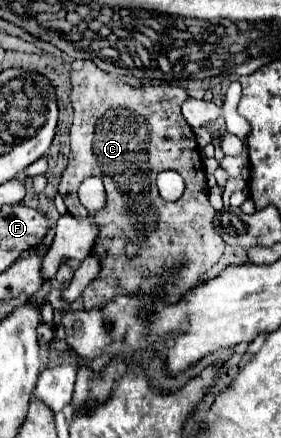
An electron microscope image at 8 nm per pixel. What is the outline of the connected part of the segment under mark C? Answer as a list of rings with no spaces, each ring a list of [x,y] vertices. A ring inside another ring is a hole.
[[[83,62],[79,68],[73,68],[73,70],[71,70],[71,84],[73,84],[71,104],[73,104],[73,110],[75,110],[75,118],[73,118],[73,124],[71,124],[71,154],[69,154],[69,164],[67,164],[67,168],[65,168],[65,172],[63,172],[63,178],[61,178],[61,182],[59,182],[59,192],[61,192],[61,196],[65,198],[65,206],[67,206],[69,214],[75,216],[75,218],[79,218],[79,220],[83,220],[83,218],[87,218],[87,210],[85,210],[85,206],[81,206],[81,202],[79,202],[79,198],[77,198],[77,188],[81,186],[81,182],[83,182],[85,178],[89,178],[89,176],[99,176],[99,178],[105,182],[105,190],[107,190],[107,206],[95,214],[95,224],[97,224],[97,228],[99,228],[99,234],[97,234],[95,244],[93,244],[93,250],[91,250],[91,254],[95,254],[95,256],[99,258],[101,272],[99,272],[99,276],[83,290],[85,308],[87,308],[87,310],[101,308],[101,306],[105,306],[107,302],[111,302],[111,300],[113,300],[115,296],[119,296],[119,294],[135,294],[135,292],[143,292],[143,294],[145,294],[145,292],[165,290],[165,292],[169,294],[169,298],[175,298],[177,294],[175,294],[173,290],[175,290],[177,284],[175,284],[175,280],[173,280],[173,282],[169,280],[169,278],[171,278],[171,270],[173,270],[173,276],[185,276],[185,274],[187,274],[187,278],[189,278],[189,274],[197,274],[197,278],[193,278],[193,282],[199,282],[201,274],[207,272],[207,270],[223,256],[223,250],[225,250],[223,238],[221,238],[221,236],[215,232],[215,228],[213,228],[215,210],[213,210],[213,206],[211,206],[209,200],[207,200],[207,178],[205,178],[205,168],[203,168],[203,162],[201,162],[201,156],[199,156],[199,148],[197,148],[197,142],[195,142],[195,132],[189,128],[189,124],[185,122],[185,118],[183,118],[183,114],[181,114],[181,104],[183,104],[189,96],[187,96],[187,92],[185,92],[183,88],[177,88],[177,86],[141,86],[141,88],[127,86],[127,84],[123,84],[117,76],[109,76],[109,74],[105,74],[103,70],[99,70],[93,62]],[[163,170],[175,170],[175,172],[179,172],[179,174],[185,178],[185,192],[183,192],[183,196],[181,196],[177,202],[165,202],[165,200],[159,196],[159,190],[157,190],[157,186],[155,186],[155,178],[157,178],[157,174],[163,172]],[[129,240],[133,240],[133,242],[139,244],[139,252],[137,252],[137,256],[133,256],[133,258],[125,256],[125,244],[127,244]]]

